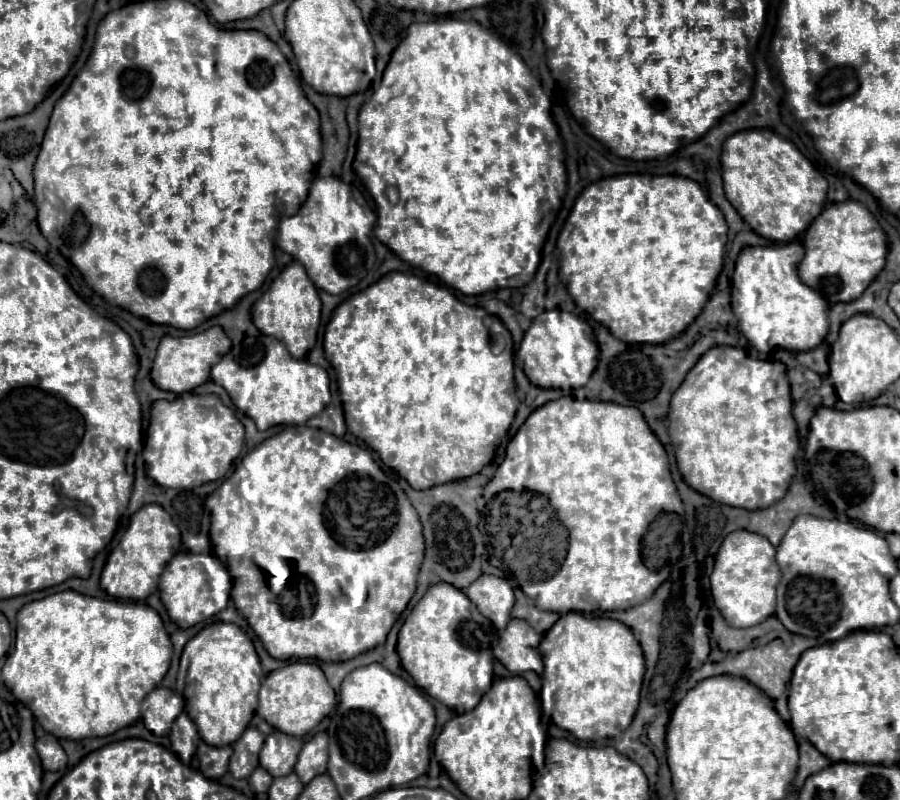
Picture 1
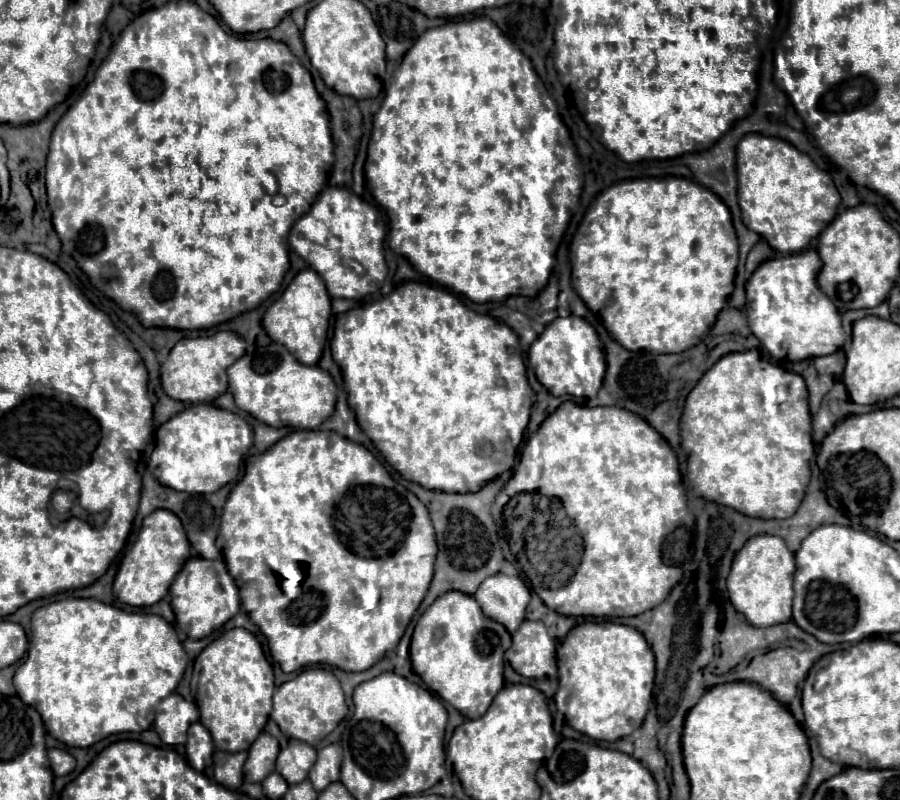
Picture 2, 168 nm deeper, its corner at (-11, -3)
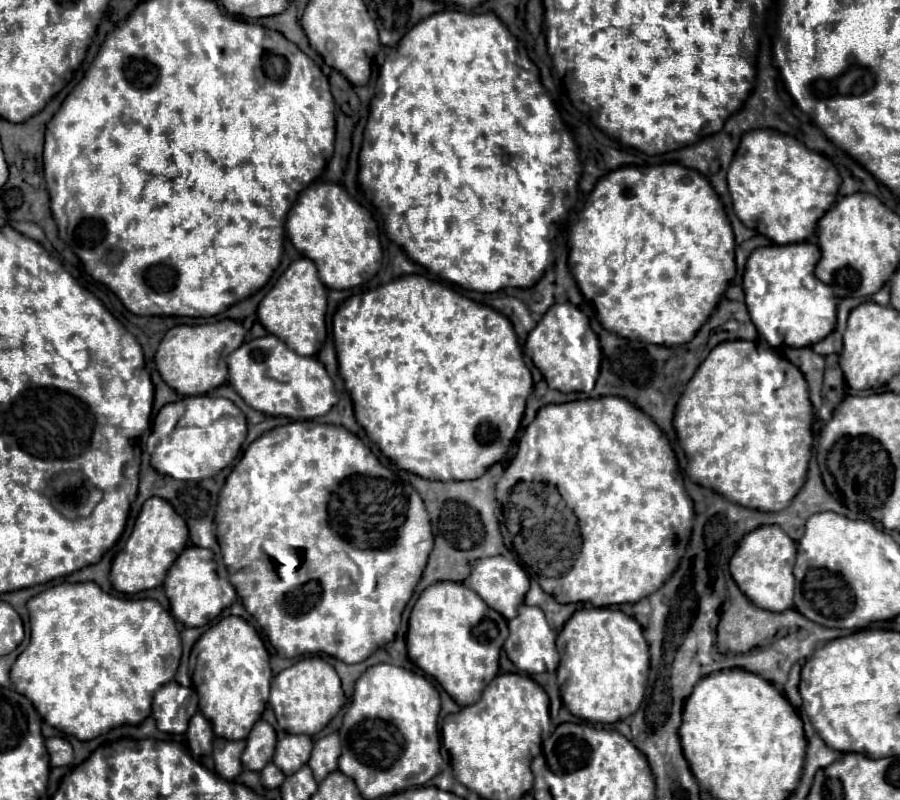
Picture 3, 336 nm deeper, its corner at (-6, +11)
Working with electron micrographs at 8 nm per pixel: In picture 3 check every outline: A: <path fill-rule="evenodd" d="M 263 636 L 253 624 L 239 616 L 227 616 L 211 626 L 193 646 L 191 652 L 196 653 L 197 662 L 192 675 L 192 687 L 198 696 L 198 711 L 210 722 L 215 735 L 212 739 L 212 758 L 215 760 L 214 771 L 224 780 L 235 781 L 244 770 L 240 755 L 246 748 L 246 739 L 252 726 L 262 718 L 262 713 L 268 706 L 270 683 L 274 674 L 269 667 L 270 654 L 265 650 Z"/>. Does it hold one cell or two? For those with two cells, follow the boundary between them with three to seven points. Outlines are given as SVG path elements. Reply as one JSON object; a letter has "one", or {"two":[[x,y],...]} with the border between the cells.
{"A":{"two":[[215,736],[225,739],[245,739]]}}

